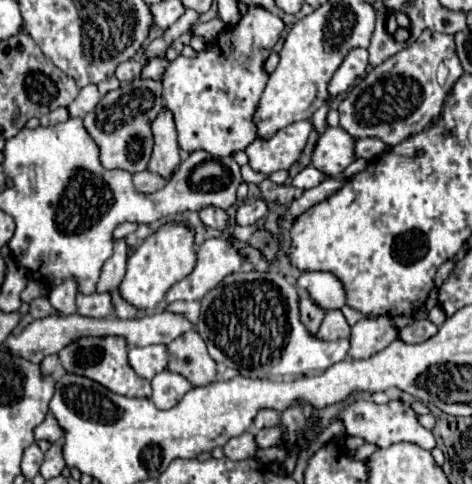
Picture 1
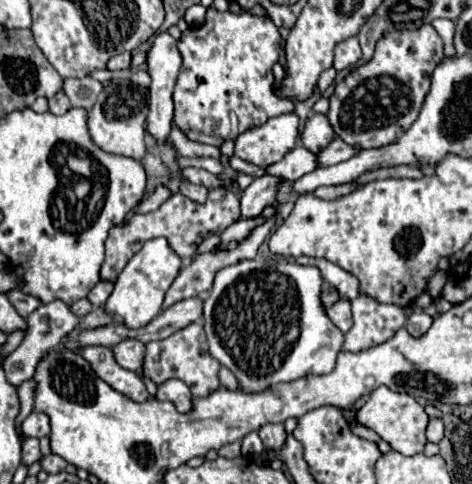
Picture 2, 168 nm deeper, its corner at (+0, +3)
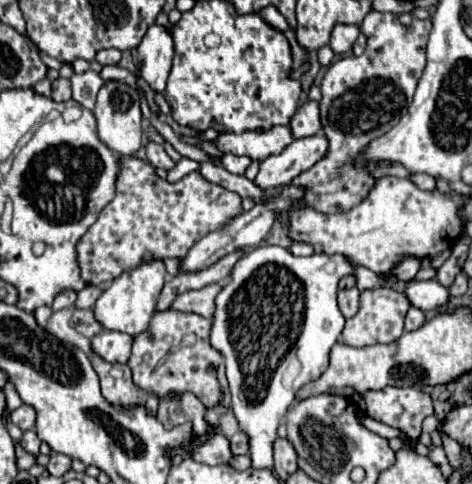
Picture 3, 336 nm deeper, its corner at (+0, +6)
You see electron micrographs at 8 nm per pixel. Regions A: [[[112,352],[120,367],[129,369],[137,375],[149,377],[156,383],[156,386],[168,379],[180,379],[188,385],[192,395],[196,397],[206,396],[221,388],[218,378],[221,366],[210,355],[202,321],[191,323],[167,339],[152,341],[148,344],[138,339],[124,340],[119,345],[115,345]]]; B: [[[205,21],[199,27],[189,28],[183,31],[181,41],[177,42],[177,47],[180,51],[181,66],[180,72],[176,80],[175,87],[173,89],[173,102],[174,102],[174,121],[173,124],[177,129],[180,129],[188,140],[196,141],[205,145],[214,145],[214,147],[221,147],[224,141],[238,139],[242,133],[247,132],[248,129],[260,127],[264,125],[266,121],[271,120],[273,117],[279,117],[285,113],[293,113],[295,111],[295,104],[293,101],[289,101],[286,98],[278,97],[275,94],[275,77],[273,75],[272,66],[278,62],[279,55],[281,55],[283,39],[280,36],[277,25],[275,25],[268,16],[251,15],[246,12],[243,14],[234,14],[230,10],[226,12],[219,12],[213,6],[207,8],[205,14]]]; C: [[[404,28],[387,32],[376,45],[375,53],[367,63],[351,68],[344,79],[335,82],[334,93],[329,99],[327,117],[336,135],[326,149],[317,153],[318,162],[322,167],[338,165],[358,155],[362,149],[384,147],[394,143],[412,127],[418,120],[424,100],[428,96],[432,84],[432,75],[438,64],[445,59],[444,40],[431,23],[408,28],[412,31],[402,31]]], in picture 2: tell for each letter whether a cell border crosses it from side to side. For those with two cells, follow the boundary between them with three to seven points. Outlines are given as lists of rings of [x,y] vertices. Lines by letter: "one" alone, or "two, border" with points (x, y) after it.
A: two, border (146, 344), (143, 359), (143, 375)
B: one
C: two, border (336, 136), (339, 136), (359, 150)

